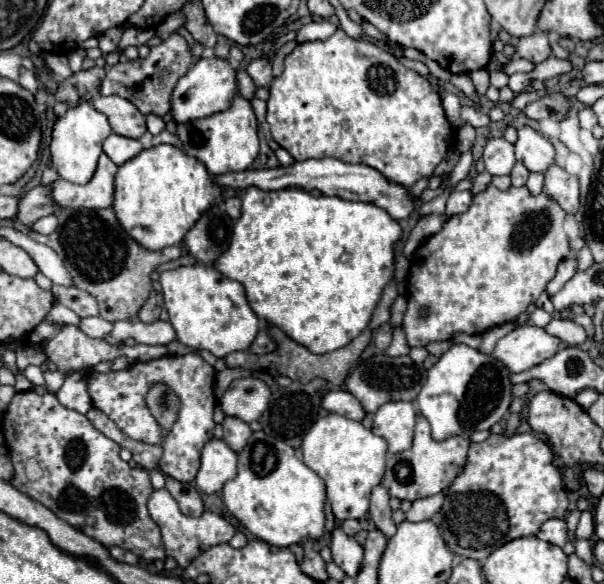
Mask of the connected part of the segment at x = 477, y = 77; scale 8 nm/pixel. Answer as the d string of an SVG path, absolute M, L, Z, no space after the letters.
M486 68L472 72L470 80L472 80L477 94L484 95L486 93L486 88L488 88L488 70Z

